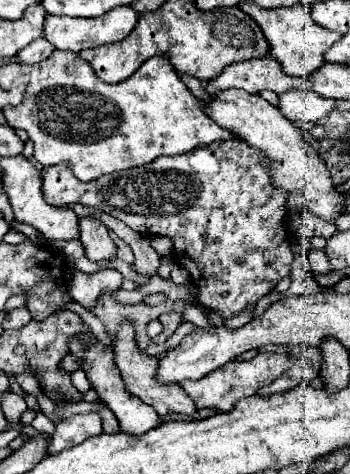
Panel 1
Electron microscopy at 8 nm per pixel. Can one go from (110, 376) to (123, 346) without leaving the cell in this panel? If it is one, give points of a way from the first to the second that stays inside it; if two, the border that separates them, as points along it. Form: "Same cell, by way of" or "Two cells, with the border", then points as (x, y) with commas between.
Two cells, with the border (114, 351), (116, 364), (122, 373), (122, 380), (124, 380), (128, 392), (137, 396), (137, 399), (142, 400), (142, 402), (152, 406), (161, 417)

